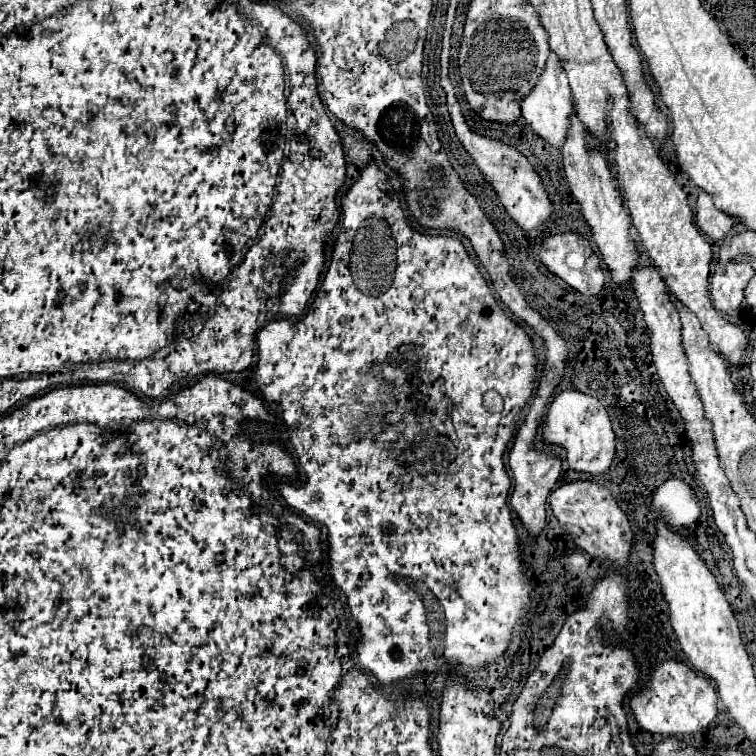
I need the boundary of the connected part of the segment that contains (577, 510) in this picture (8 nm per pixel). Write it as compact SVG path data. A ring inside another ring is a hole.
M594 481L564 483L556 491L552 491L550 507L562 531L588 555L608 557L618 567L628 563L628 555L632 549L632 529L624 511L618 507L606 487Z

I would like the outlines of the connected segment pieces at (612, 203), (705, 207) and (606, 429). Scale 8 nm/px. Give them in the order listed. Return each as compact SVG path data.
M572 115L572 127L568 131L566 145L562 147L564 173L572 195L580 203L580 213L584 221L592 229L592 239L600 251L602 263L610 271L612 281L618 287L624 287L632 281L632 273L636 271L636 265L640 261L640 247L632 237L632 225L628 213L624 211L620 191L616 191L616 185L612 183L612 175L604 157L592 155L592 151L586 149L586 143L588 143L588 135L584 135L584 127L580 127L580 121L576 119L576 115Z
M702 191L696 203L696 223L710 239L720 241L732 231L736 219L732 219L730 215L722 215L722 211L714 207L710 195Z
M574 389L560 391L554 397L546 413L542 441L548 445L560 445L566 451L566 461L572 471L590 473L590 475L600 475L610 467L616 447L612 423L608 419L606 409L600 405L598 399Z

